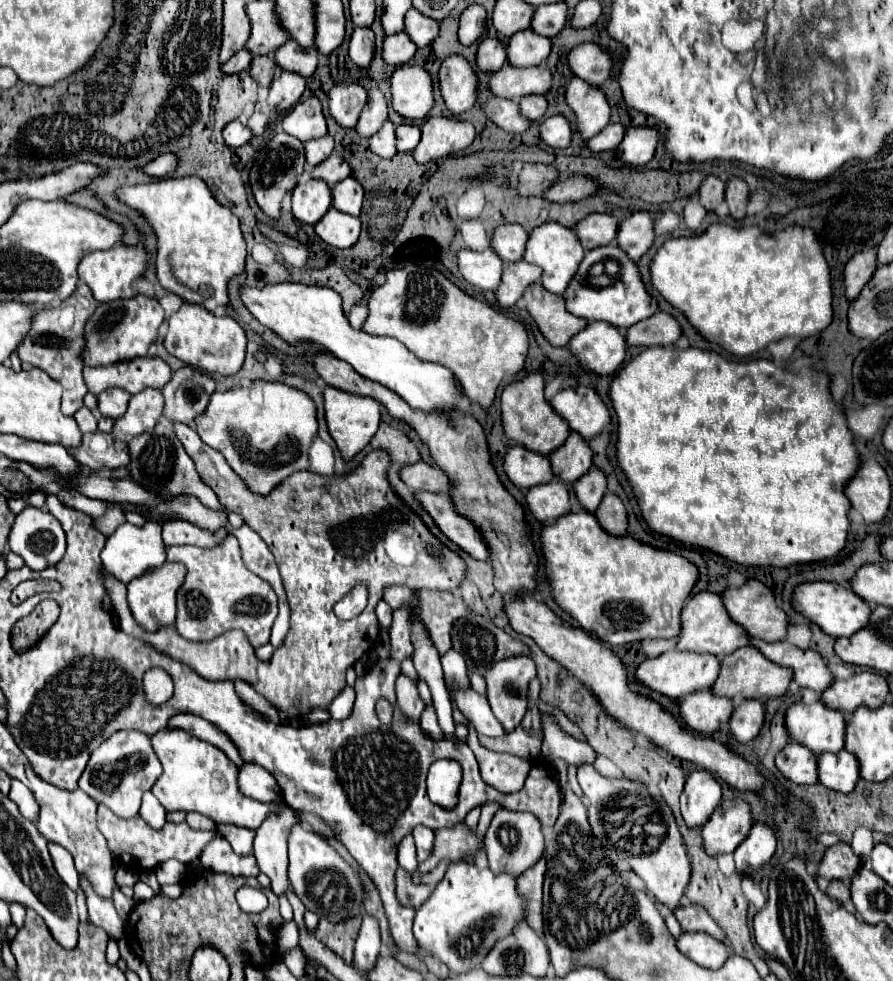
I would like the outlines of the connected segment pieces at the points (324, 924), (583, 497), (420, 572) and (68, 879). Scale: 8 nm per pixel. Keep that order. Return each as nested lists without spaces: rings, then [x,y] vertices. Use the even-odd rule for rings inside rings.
[[[362,916],[350,918],[346,922],[338,922],[338,924],[320,920],[318,928],[312,932],[312,936],[318,938],[320,942],[324,942],[332,952],[340,954],[344,960],[352,962],[354,942],[356,942],[356,936],[360,930],[360,922],[362,922]]]
[[[592,468],[584,478],[580,478],[578,488],[574,488],[574,496],[580,502],[580,506],[591,513],[596,511],[606,492],[606,482],[596,482],[596,476],[604,478],[604,474],[600,470]]]
[[[174,422],[174,432],[180,438],[182,446],[186,448],[188,456],[194,460],[200,478],[216,492],[220,504],[224,508],[228,508],[230,512],[240,514],[246,520],[246,524],[254,532],[258,532],[262,536],[262,540],[268,544],[268,550],[274,554],[274,560],[278,564],[278,570],[280,570],[280,576],[284,582],[284,590],[288,596],[288,604],[290,604],[290,632],[286,636],[286,642],[274,652],[274,658],[270,662],[260,662],[256,658],[252,646],[248,646],[246,634],[240,630],[224,632],[222,636],[214,638],[212,642],[188,642],[176,632],[174,626],[158,630],[158,634],[144,634],[144,630],[140,630],[140,626],[136,626],[132,612],[128,610],[126,584],[122,584],[118,578],[114,578],[110,572],[106,572],[102,568],[104,586],[108,590],[108,596],[112,598],[112,606],[118,614],[120,630],[130,636],[144,638],[146,642],[152,642],[152,646],[156,646],[158,650],[164,650],[166,654],[170,654],[178,662],[188,664],[206,680],[236,680],[236,678],[246,680],[276,710],[288,712],[292,716],[306,714],[316,706],[326,708],[328,702],[332,702],[346,686],[344,684],[346,668],[354,666],[360,660],[360,656],[364,652],[368,652],[370,646],[376,642],[378,632],[380,632],[380,624],[378,624],[374,610],[376,610],[376,604],[382,600],[382,594],[388,586],[400,584],[400,586],[416,586],[416,590],[422,590],[422,588],[454,590],[466,578],[462,558],[458,554],[454,554],[452,550],[448,550],[444,544],[440,544],[430,534],[430,530],[424,526],[424,522],[418,516],[414,516],[414,512],[410,508],[406,508],[406,504],[390,490],[388,480],[386,480],[386,468],[390,464],[390,458],[386,452],[382,452],[382,450],[370,452],[362,460],[362,464],[352,474],[348,474],[344,478],[316,476],[308,470],[296,472],[290,478],[286,478],[280,486],[276,486],[276,490],[272,490],[268,496],[260,496],[260,494],[252,494],[244,486],[244,482],[240,482],[240,478],[236,478],[236,472],[224,462],[224,456],[220,452],[216,452],[210,446],[204,446],[204,442],[200,442],[194,428]],[[356,584],[366,584],[366,588],[370,590],[368,606],[364,608],[364,612],[360,616],[356,616],[356,620],[348,620],[348,622],[338,620],[334,616],[332,608]]]
[[[52,842],[48,844],[48,848],[50,848],[52,860],[54,860],[54,868],[56,868],[58,876],[64,880],[66,886],[70,886],[72,890],[78,890],[80,888],[80,874],[76,872],[72,856],[68,854],[68,850],[64,850],[62,846],[56,846]]]

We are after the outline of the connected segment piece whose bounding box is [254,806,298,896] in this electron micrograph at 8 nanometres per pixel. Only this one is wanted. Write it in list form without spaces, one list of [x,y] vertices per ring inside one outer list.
[[[286,806],[280,818],[266,818],[266,822],[256,830],[254,836],[254,856],[260,872],[270,878],[270,888],[276,896],[286,894],[290,888],[286,868],[288,868],[288,830],[298,824],[296,812]]]

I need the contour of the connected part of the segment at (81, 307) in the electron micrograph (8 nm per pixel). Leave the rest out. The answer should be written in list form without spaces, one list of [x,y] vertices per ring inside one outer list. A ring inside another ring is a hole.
[[[78,282],[74,294],[68,300],[64,300],[60,306],[56,308],[46,306],[44,310],[32,316],[32,328],[28,330],[28,334],[18,346],[18,356],[22,362],[28,362],[48,372],[50,378],[62,384],[64,388],[62,410],[68,416],[76,414],[84,406],[82,398],[88,392],[82,378],[84,366],[80,366],[80,346],[84,346],[84,338],[80,338],[80,330],[84,330],[84,322],[88,320],[88,314],[92,314],[92,310],[96,310],[96,300],[92,298],[92,292],[88,290],[88,286],[84,286],[84,282]]]

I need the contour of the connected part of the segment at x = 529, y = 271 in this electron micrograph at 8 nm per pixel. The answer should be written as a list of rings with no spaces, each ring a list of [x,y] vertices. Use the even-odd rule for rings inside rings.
[[[526,262],[504,264],[500,286],[496,288],[496,300],[502,308],[516,304],[520,294],[534,282],[540,280],[540,270],[536,266],[528,266]]]

